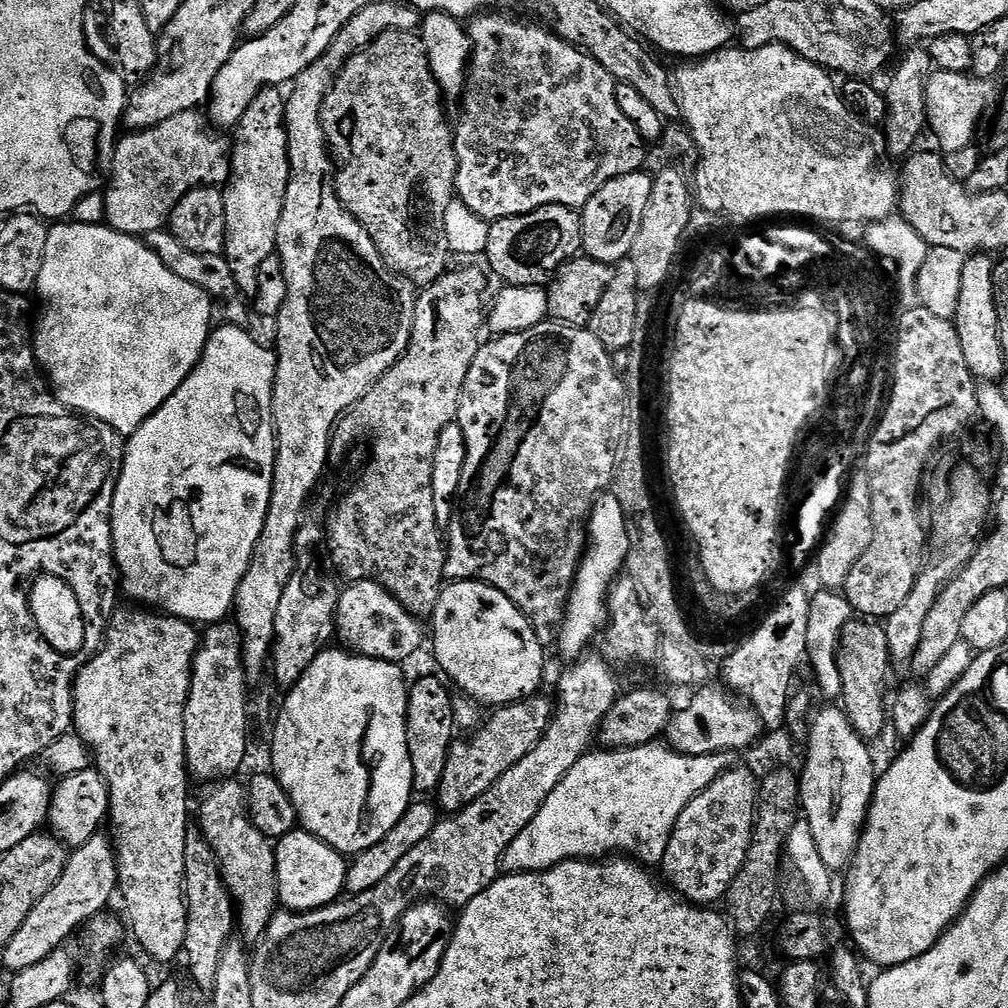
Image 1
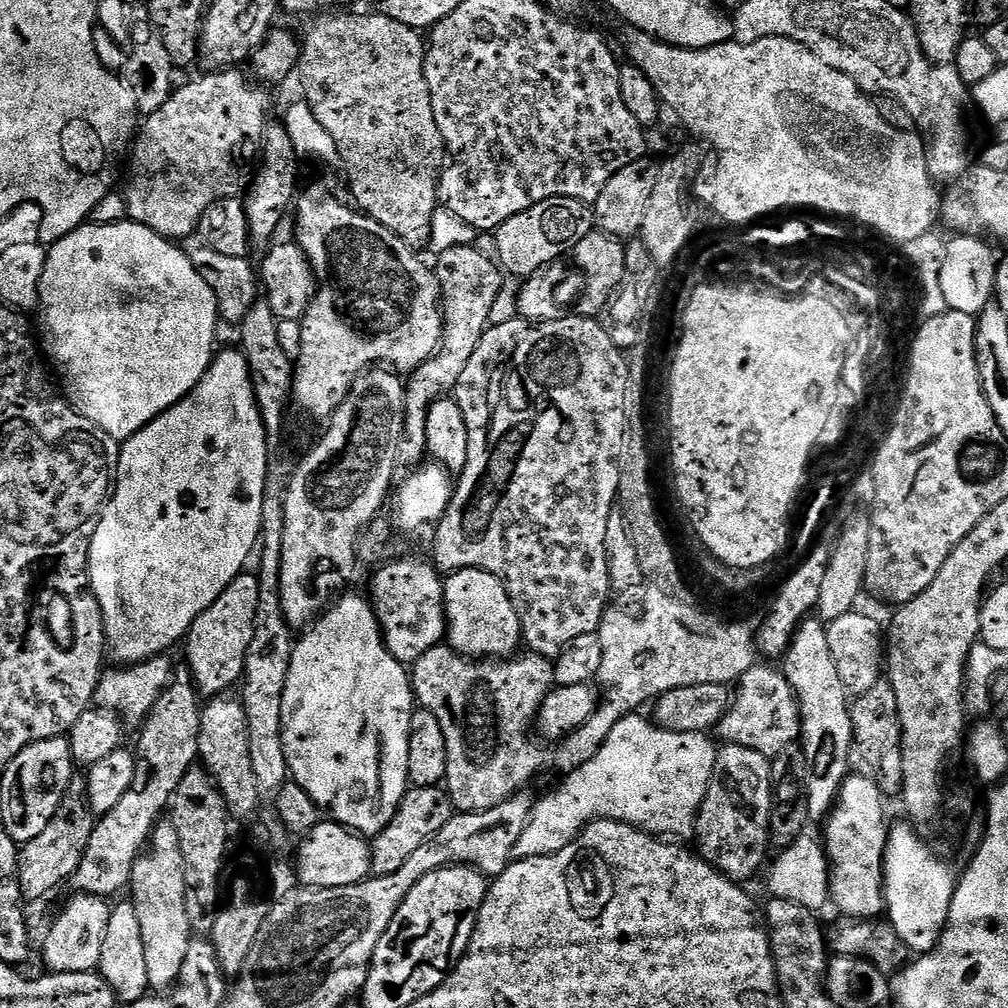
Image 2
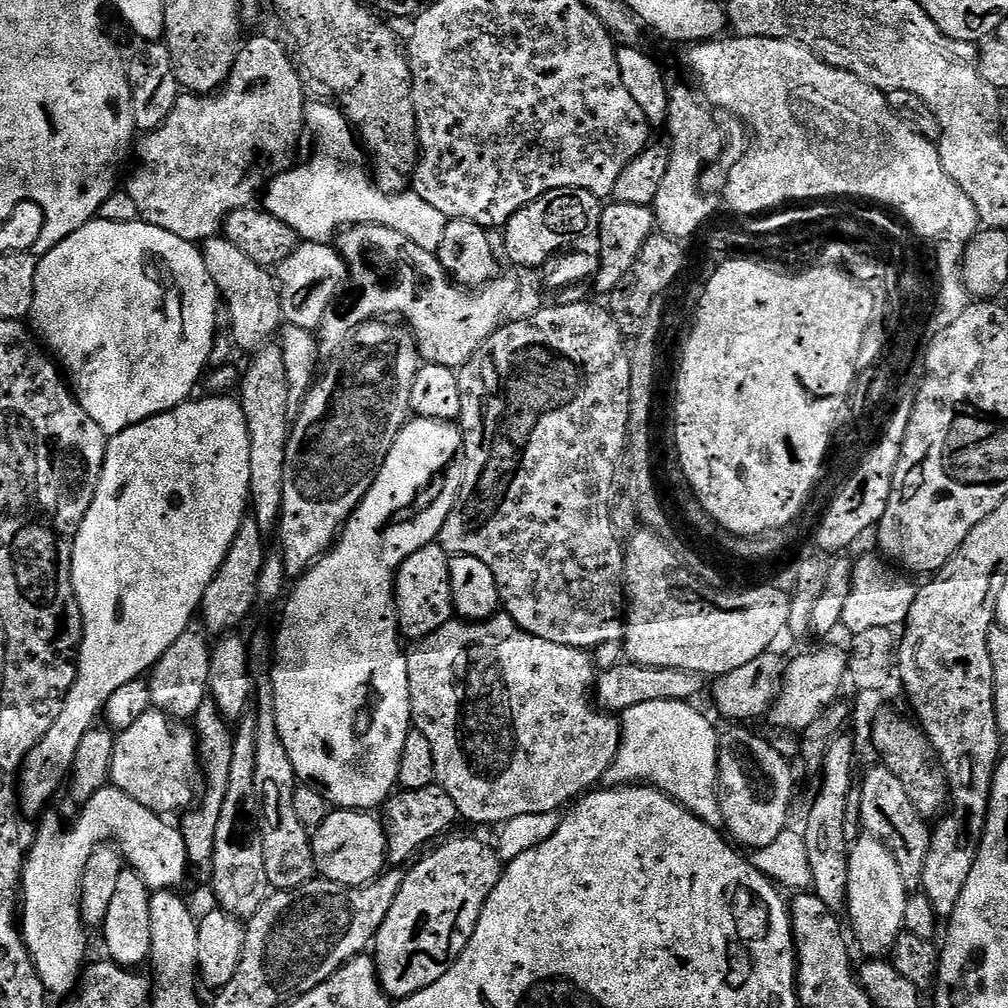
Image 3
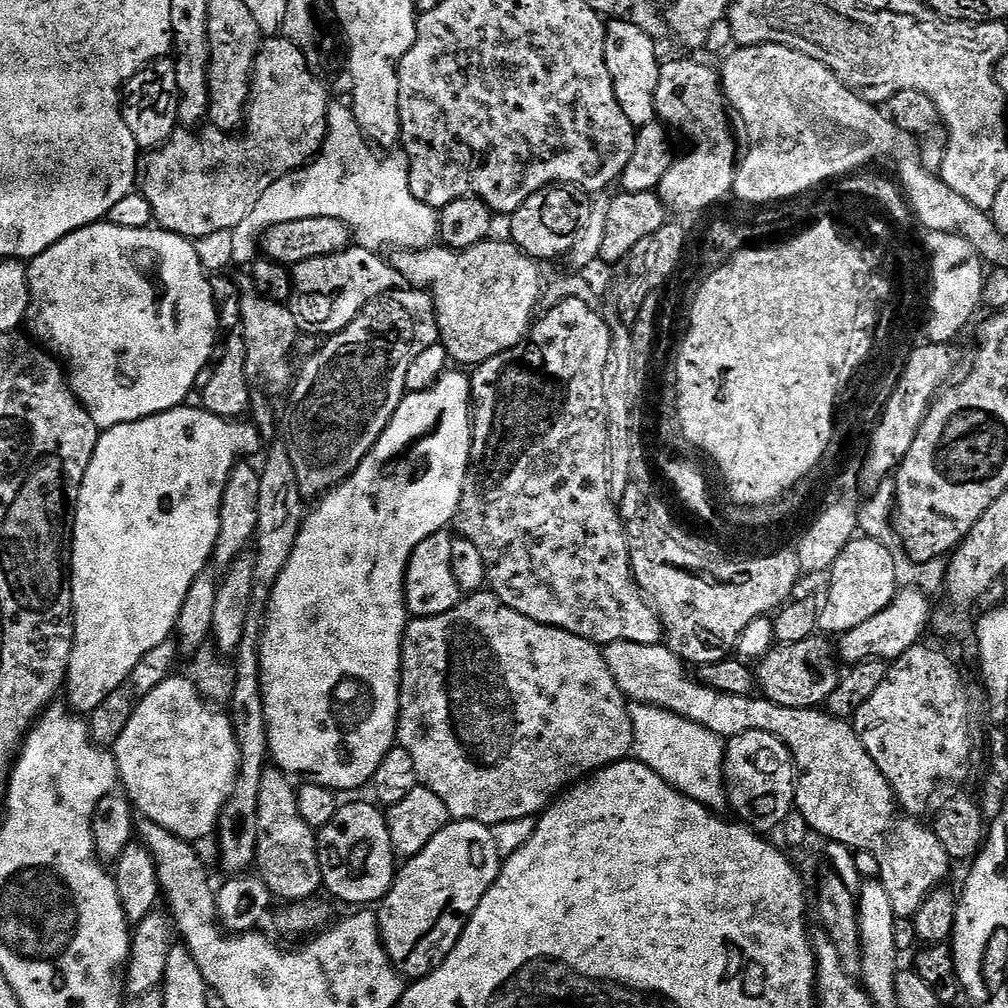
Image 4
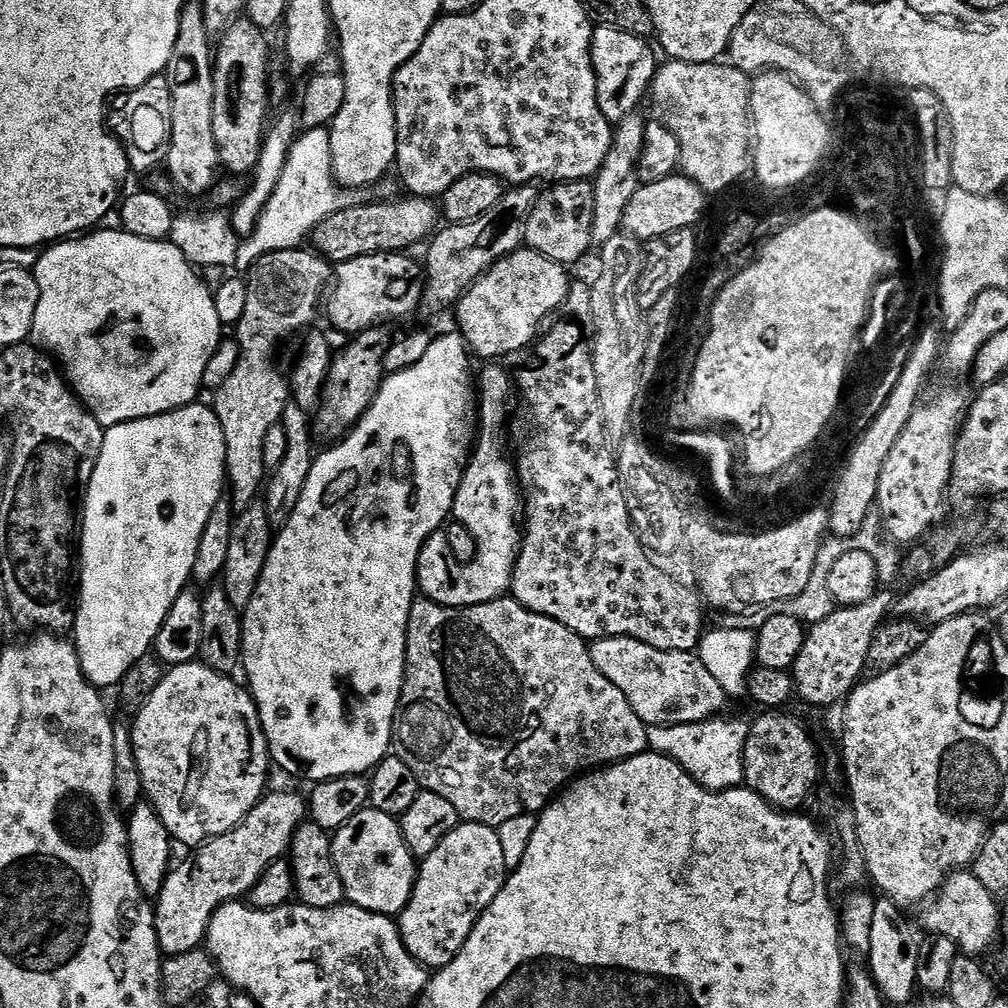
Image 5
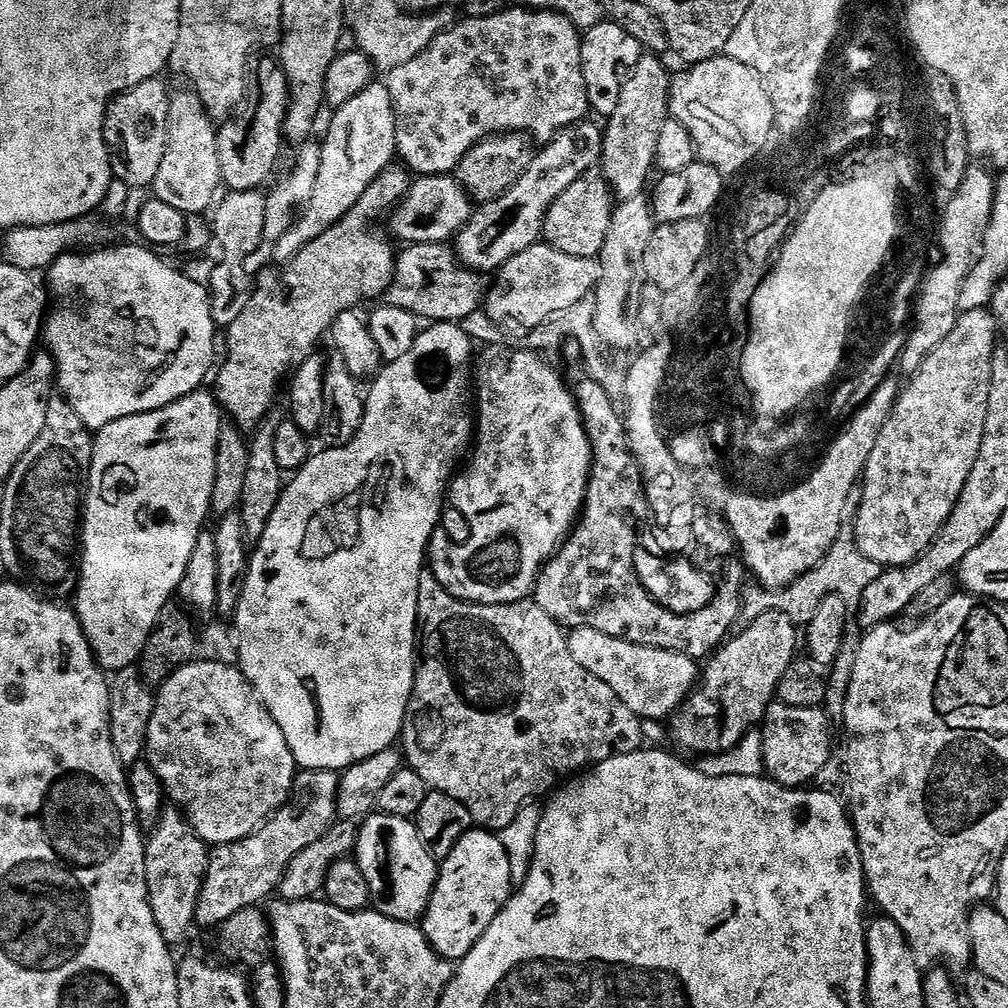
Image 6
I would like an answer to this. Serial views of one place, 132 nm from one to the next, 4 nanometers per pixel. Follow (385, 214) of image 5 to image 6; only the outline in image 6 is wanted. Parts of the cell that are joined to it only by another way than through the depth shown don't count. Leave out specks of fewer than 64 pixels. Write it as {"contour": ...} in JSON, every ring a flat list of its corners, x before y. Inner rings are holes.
{"contour":[[455,175,416,176,409,183,408,195,387,217,388,228,401,240,401,245,448,244,470,222,474,201]]}

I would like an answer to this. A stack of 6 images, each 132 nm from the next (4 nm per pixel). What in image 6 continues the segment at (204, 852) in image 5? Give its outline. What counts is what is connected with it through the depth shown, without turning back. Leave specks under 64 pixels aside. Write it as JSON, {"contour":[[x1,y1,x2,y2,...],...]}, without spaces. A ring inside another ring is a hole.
{"contour":[[309,768,297,771,296,784,292,787,294,799,278,809,259,832,233,844,218,844,211,849,208,874,196,907,196,924,199,927,219,929,220,924,234,918,238,910,263,905,269,899,267,896,279,889,286,866,290,866,290,862,294,862,294,857,302,854,306,846,314,846,314,842,318,842,318,838,326,835,337,823,339,781,339,772]]}

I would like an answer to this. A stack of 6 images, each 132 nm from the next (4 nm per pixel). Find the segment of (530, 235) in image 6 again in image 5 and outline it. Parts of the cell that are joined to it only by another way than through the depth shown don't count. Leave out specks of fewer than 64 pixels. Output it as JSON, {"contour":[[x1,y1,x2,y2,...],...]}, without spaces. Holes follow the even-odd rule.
{"contour":[[520,186,515,190,505,191,498,206,482,218,472,223,448,224,431,237,427,245,426,283,422,301,425,309,440,308,443,304,455,305,496,261,517,251,525,243,528,219,532,206,538,199,536,190,532,186]]}

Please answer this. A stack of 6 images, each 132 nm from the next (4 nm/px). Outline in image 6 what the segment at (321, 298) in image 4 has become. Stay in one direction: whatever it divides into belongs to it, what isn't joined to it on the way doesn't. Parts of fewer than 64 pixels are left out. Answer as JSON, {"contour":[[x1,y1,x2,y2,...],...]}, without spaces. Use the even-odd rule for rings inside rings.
{"contour":[[409,244,403,251,397,255,396,272,386,293,388,306,410,311,424,322,459,322,485,307,489,281,464,267,456,257,455,247]]}

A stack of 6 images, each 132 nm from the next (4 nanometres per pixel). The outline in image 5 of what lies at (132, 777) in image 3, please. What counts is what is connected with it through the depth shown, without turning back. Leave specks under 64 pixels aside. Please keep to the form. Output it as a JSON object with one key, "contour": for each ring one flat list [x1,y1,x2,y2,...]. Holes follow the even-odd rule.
{"contour":[[202,662,183,664,177,668,168,668,164,673,162,682,150,694,147,702,140,707,140,711,135,713,136,725,131,725,132,749,134,758,138,762,138,774,142,774,142,786,147,803,158,814,162,826,166,826,169,837,177,845,192,844,199,846,213,840,216,836,225,836,231,828,237,828,246,818,246,814,254,805,260,802,260,797,265,795,268,784,268,768,270,769,270,757,268,755,268,739,262,730,260,721,260,711,256,709,256,701,252,699,252,693,243,683,240,684,231,675,216,672,213,668,208,668]]}

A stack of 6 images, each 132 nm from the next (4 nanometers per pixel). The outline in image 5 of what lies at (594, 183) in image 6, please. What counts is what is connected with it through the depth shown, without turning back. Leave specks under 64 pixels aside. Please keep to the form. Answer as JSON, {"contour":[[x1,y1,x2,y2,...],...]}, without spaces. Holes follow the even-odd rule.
{"contour":[[560,182,541,195,532,206,524,239,527,247,541,252,546,258,565,266,572,266,593,247,595,187,588,182]]}

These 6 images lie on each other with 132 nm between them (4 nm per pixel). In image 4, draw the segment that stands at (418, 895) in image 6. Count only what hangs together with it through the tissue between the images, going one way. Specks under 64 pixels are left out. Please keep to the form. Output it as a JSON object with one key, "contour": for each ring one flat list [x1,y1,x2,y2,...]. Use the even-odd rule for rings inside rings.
{"contour":[[375,803,372,804,348,804,345,808,344,805,337,807,331,822,326,827,319,829,318,832,320,865,324,878,323,887,326,892,328,888,329,894,327,893,327,895,329,897,337,896,344,904,360,904,356,906,379,905,396,881,398,857,390,840,388,822,385,813]]}

